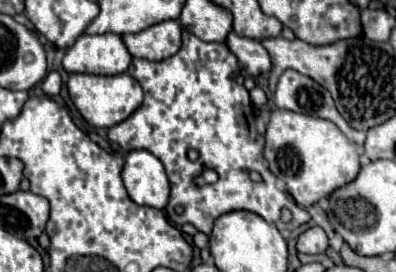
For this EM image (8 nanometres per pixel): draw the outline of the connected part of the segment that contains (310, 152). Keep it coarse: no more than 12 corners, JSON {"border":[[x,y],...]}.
{"border":[[271,110],[263,156],[307,208],[349,184],[357,146],[333,122]]}

